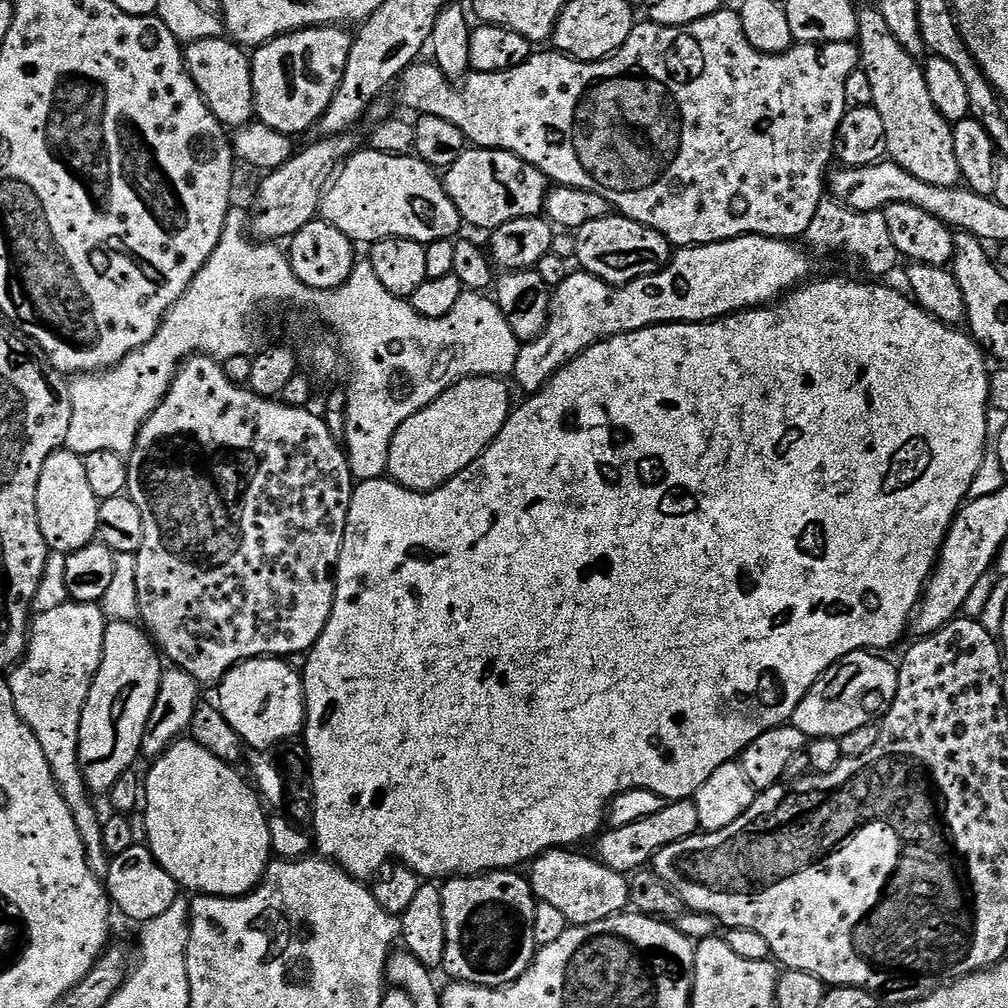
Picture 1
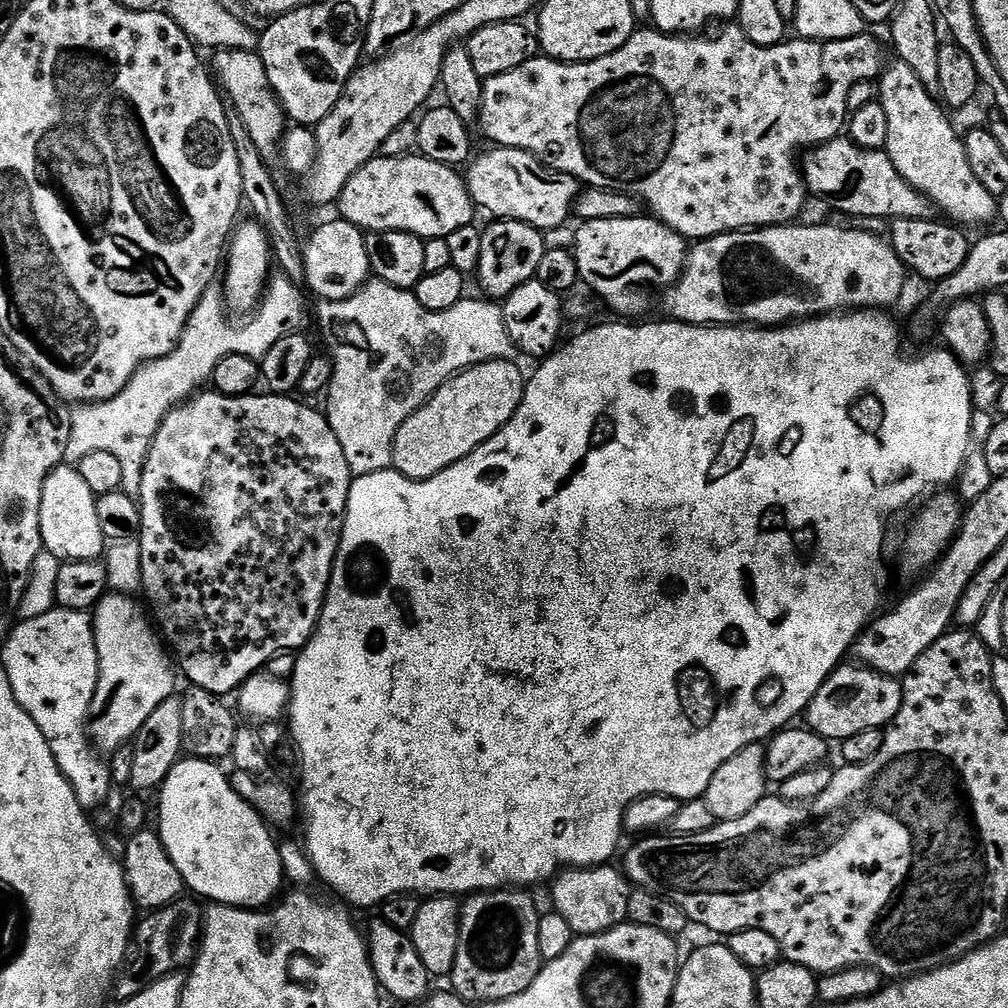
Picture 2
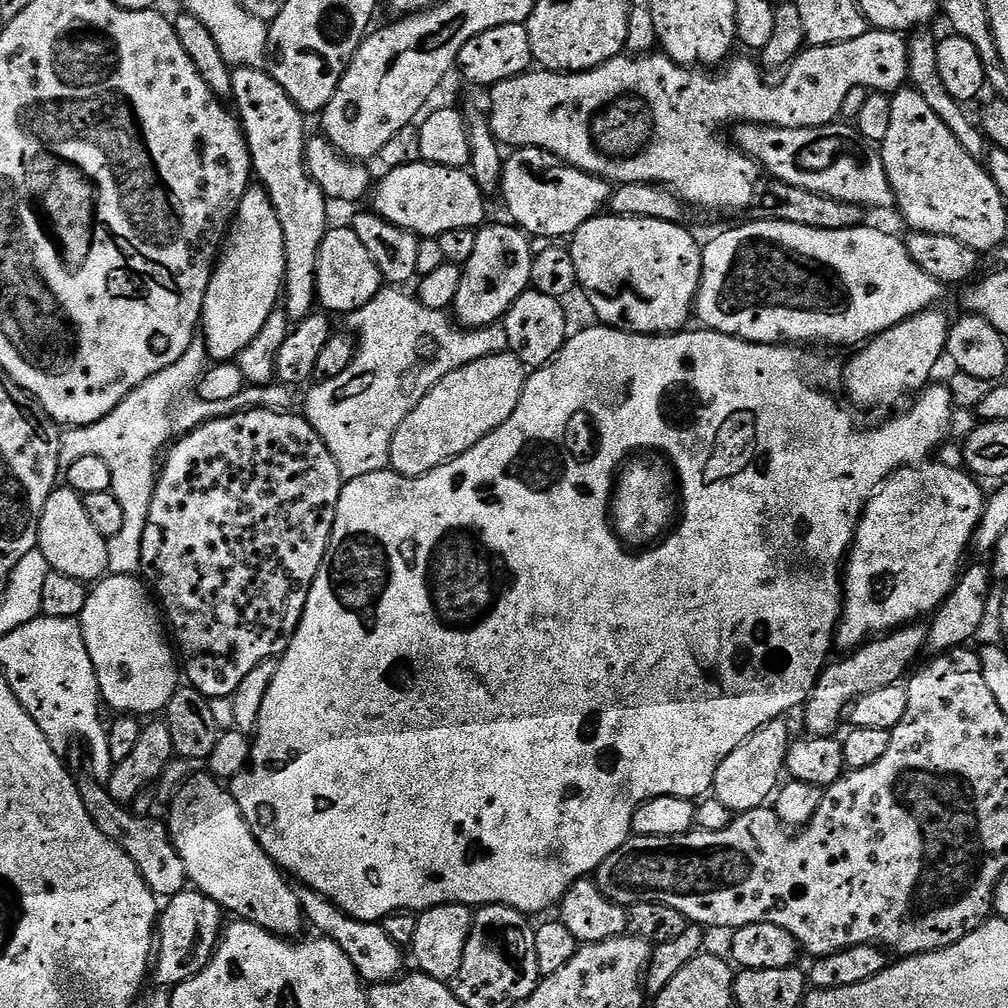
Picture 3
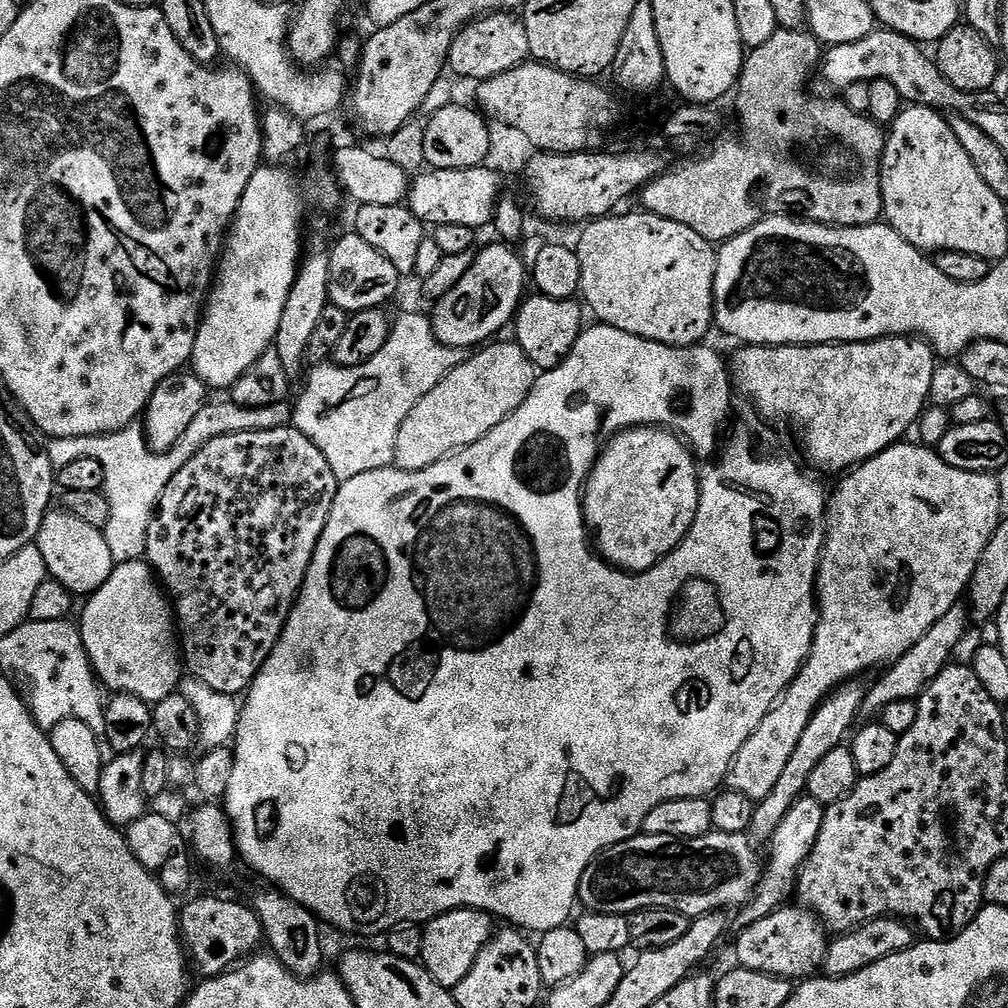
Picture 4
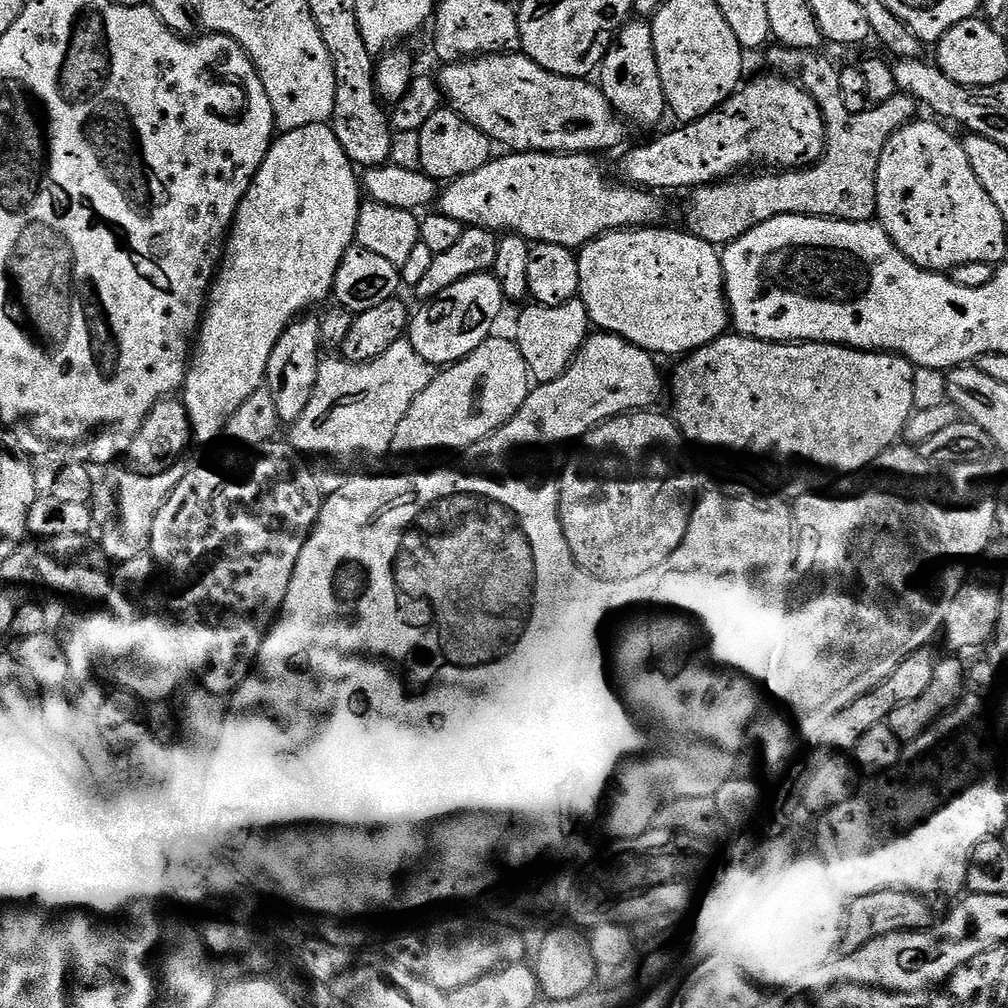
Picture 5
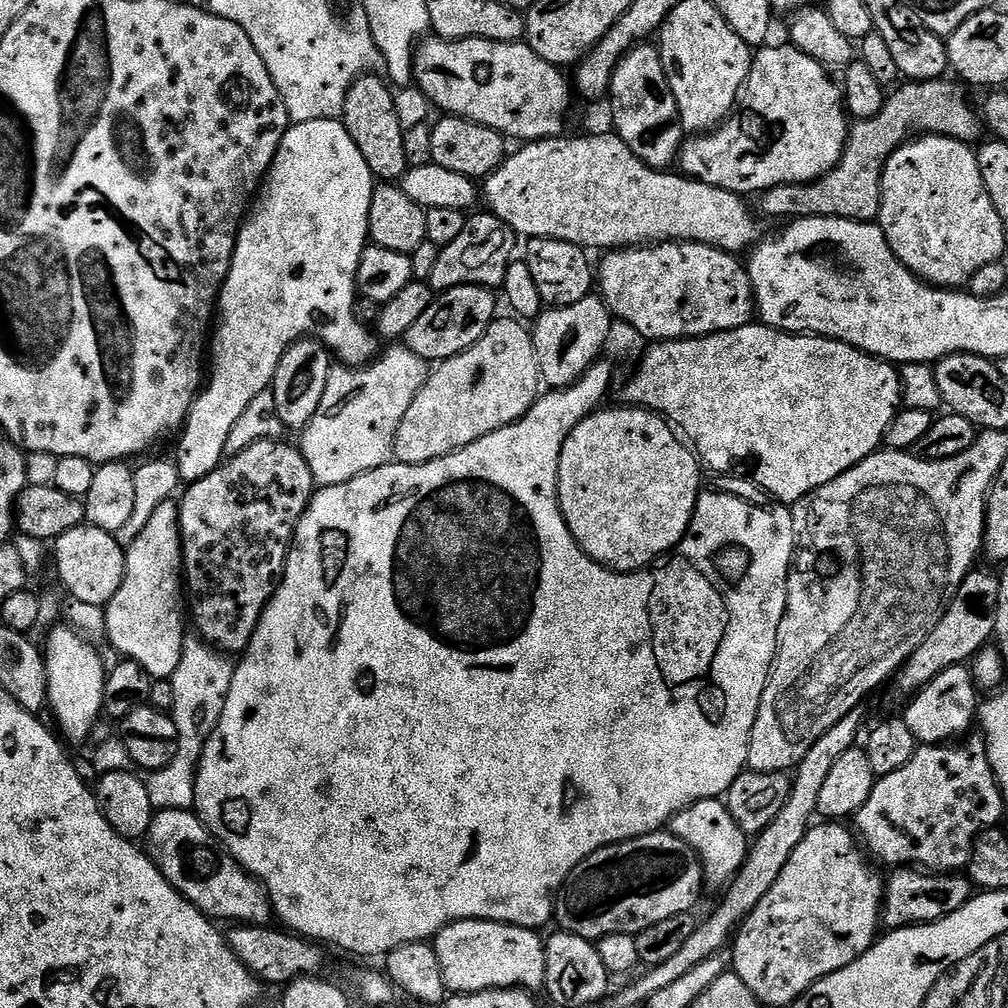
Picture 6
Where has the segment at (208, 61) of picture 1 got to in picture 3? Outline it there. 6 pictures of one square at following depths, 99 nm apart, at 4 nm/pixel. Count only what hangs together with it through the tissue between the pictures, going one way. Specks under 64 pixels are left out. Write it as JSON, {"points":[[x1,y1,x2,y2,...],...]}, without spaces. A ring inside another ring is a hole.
{"points":[[263,67,237,68,232,73,232,80,232,100,242,121,248,152,252,156,255,179,271,197,278,220,282,222,286,258,282,308,289,321,299,322,311,316,318,304,318,252,330,227,330,201,318,186,318,182,314,182,314,178,308,174,308,163,305,162,304,155,310,131,308,132,307,126,304,125,305,113,293,102,290,94,286,94,286,90,278,86,271,71]]}

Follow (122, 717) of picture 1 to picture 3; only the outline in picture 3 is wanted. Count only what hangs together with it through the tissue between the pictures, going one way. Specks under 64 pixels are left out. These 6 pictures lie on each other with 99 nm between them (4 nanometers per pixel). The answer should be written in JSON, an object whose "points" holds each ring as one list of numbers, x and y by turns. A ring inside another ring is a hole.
{"points":[[109,574,89,591,86,606,80,611,78,619,82,626,82,638,86,642,86,650,90,654,90,662,94,662,101,701,107,707,109,704,116,714,148,718,144,716,150,715,151,712,163,713,168,707,170,698,177,688,181,687,182,676,178,671,177,653,166,635,161,609,149,585,136,576]]}

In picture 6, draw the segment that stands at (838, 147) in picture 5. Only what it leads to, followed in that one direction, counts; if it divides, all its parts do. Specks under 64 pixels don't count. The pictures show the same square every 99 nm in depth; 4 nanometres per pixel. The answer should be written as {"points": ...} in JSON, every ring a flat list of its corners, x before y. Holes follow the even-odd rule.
{"points":[[941,78,938,80,917,80,915,82,901,83,899,87,895,89,895,91,897,90,897,92,894,93,893,96,891,93,891,95,889,95,887,99,885,99,882,110,878,110,878,114,874,114,874,118,870,118,869,120,857,120,851,125,851,127,849,127,848,141,846,142,846,146,844,147,844,153,842,154,842,158,838,162,838,166,834,166,834,170,830,170,825,176,821,176,819,180,811,184,783,184,782,186,778,186,777,188,772,188,771,190,769,190,769,192,765,192,759,197,761,208,759,208,759,211,761,213,763,213,762,211,764,211,766,215,773,216,773,218,776,220,785,219,784,221,787,221,789,218,791,218,792,220,805,220,806,218,810,218,811,216,821,216,822,218,842,218,843,220,862,220,865,222,875,221,880,215,880,203,882,202,882,194,880,193,880,179,882,178,882,174,884,173,884,167,886,166,886,162,888,161,888,159,890,159,890,157,892,156,892,153,897,152,902,145,909,143,921,136,949,136,950,138,954,138,955,140,962,140,965,142,976,142,981,139,981,137,979,138,979,136,980,132,982,133,982,120,981,117,978,115,977,109,975,112,975,110,972,109,966,101,964,101,964,91,966,91,965,85,960,82,955,82,956,84,947,84,946,81,947,79]]}

